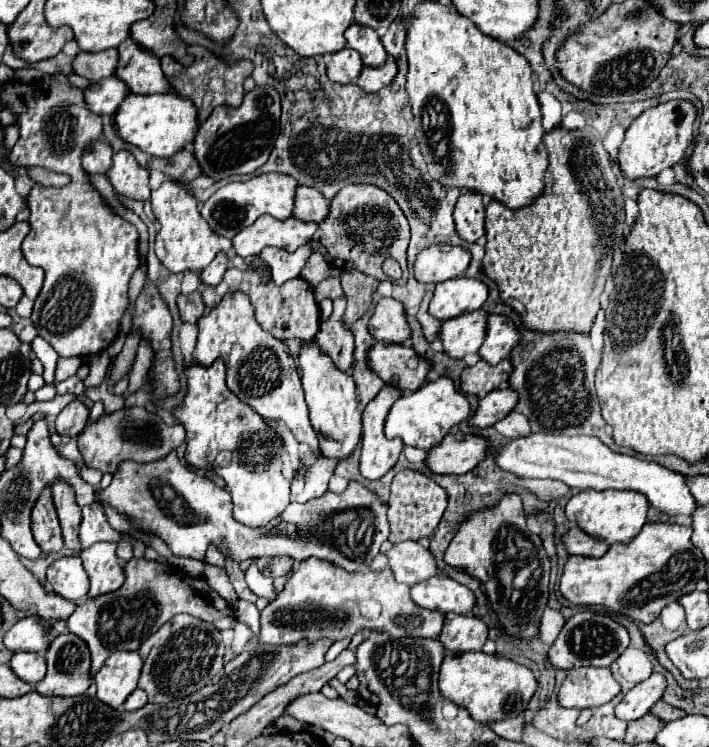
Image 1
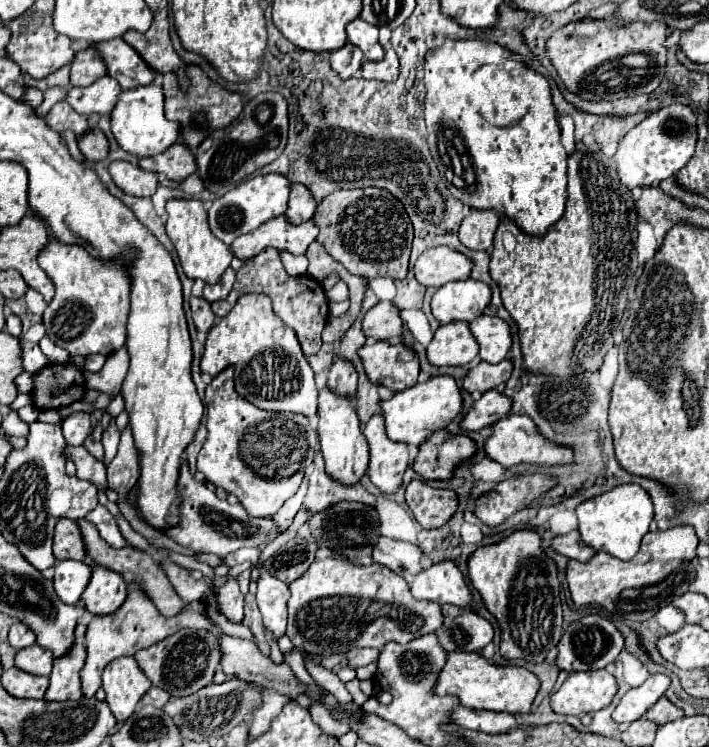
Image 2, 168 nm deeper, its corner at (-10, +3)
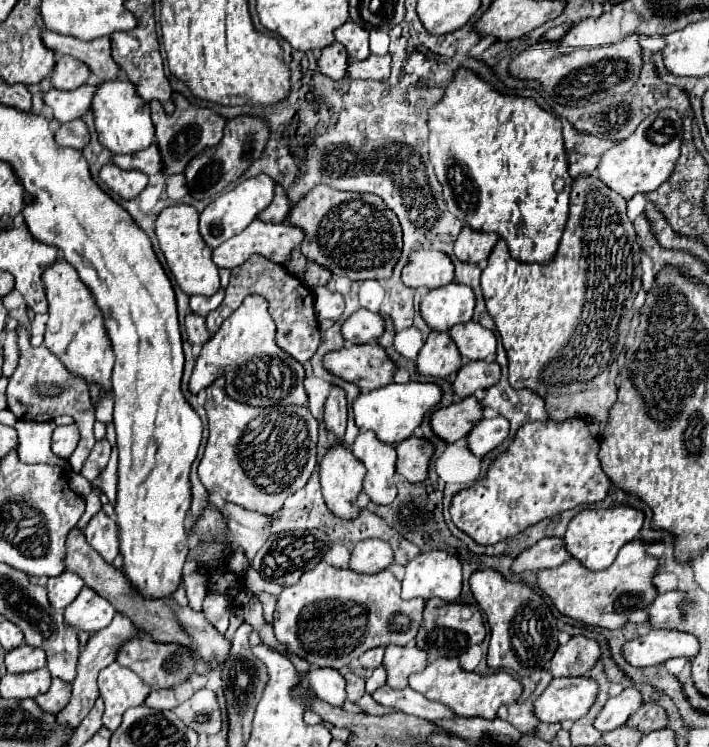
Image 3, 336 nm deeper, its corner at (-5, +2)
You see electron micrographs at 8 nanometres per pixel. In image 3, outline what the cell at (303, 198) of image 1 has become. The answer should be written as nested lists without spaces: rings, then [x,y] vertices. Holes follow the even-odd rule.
[[[275,185],[273,203],[259,217],[265,223],[285,223],[289,217],[289,211],[291,211],[291,201],[289,201],[285,189],[281,189],[281,185]]]

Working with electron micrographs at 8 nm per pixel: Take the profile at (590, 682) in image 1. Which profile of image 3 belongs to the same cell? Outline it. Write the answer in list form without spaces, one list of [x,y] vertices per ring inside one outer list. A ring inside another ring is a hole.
[[[559,677],[535,701],[535,713],[545,723],[577,721],[589,713],[599,693],[591,677]]]

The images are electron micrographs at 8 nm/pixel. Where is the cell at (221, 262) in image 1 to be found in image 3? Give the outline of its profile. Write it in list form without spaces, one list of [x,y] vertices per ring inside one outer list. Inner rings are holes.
[[[219,289],[219,291],[217,291],[215,295],[211,295],[211,297],[205,297],[205,295],[193,295],[191,301],[189,301],[189,307],[191,307],[193,313],[205,317],[209,311],[213,311],[213,309],[219,307],[219,303],[223,301],[223,297],[225,297],[225,289]]]

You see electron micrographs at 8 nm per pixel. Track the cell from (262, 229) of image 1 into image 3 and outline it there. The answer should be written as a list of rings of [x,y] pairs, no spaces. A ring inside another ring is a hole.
[[[255,219],[245,231],[237,233],[235,237],[231,237],[229,241],[225,241],[221,247],[217,247],[213,251],[213,261],[219,265],[219,267],[227,267],[227,269],[233,269],[237,265],[243,265],[253,253],[259,253],[275,263],[285,263],[285,259],[291,255],[291,251],[295,247],[301,245],[301,241],[305,239],[305,233],[291,225],[291,223],[281,223],[281,225],[275,225],[275,223],[261,223],[259,219]]]

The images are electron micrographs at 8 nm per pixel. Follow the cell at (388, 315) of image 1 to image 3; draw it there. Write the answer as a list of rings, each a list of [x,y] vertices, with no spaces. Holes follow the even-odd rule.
[[[359,309],[343,325],[341,333],[349,343],[369,343],[377,341],[385,331],[385,321],[379,313]]]

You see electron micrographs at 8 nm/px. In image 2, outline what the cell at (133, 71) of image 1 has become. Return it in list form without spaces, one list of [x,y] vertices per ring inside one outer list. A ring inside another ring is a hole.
[[[122,38],[106,40],[90,44],[96,48],[108,68],[108,76],[118,80],[122,90],[130,90],[134,86],[146,86],[154,80],[154,72],[144,64],[142,58],[138,58],[138,52],[130,48]]]

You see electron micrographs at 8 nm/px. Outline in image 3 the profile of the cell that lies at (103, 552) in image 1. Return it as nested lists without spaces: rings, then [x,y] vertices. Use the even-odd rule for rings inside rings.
[[[87,585],[75,597],[75,601],[65,609],[65,621],[81,631],[99,631],[111,623],[115,609],[105,597],[89,589]]]

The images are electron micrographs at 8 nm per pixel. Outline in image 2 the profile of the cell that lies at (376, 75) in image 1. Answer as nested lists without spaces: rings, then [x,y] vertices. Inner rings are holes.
[[[386,50],[384,58],[378,62],[364,62],[362,76],[368,80],[394,82],[398,78],[398,56],[394,50]]]

